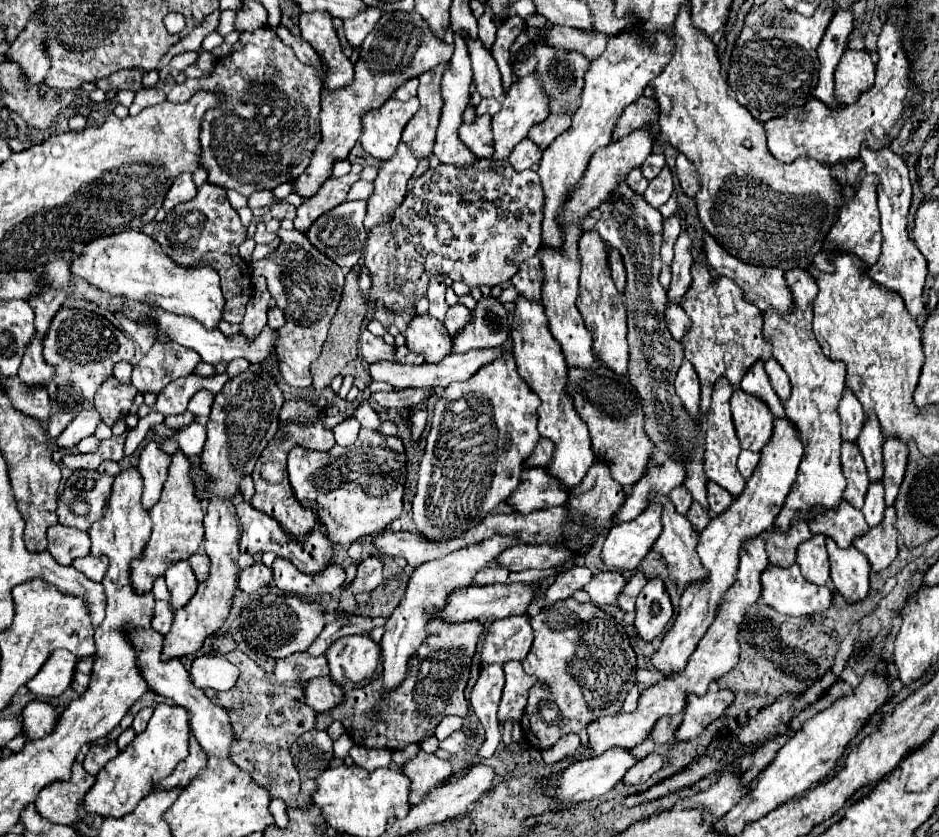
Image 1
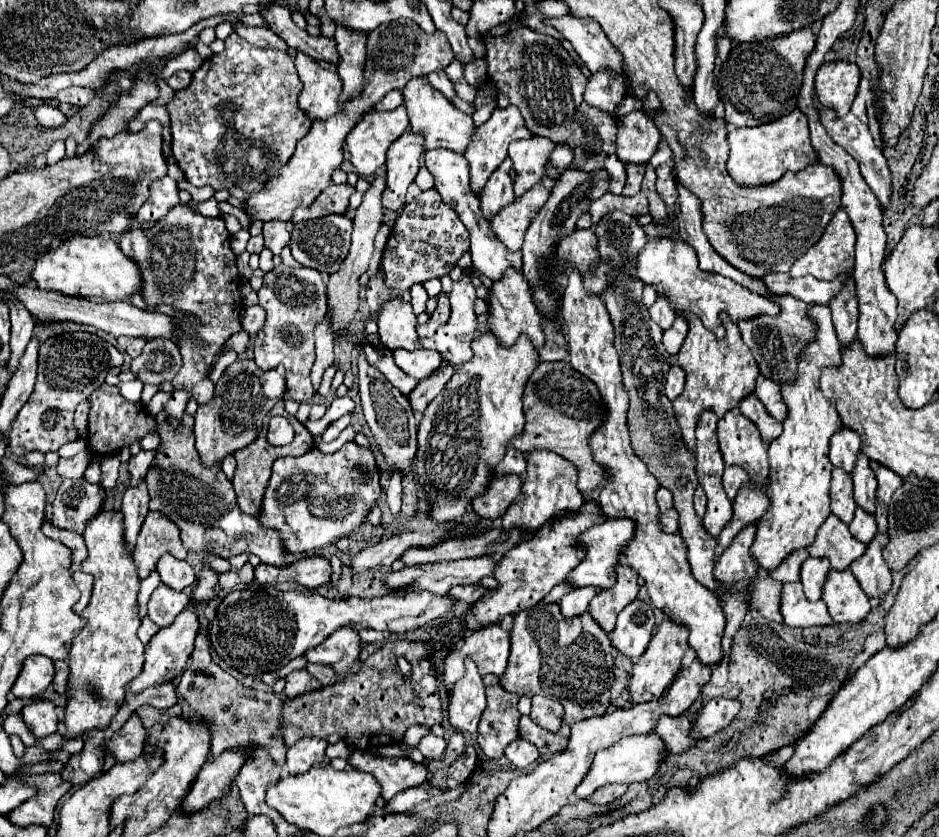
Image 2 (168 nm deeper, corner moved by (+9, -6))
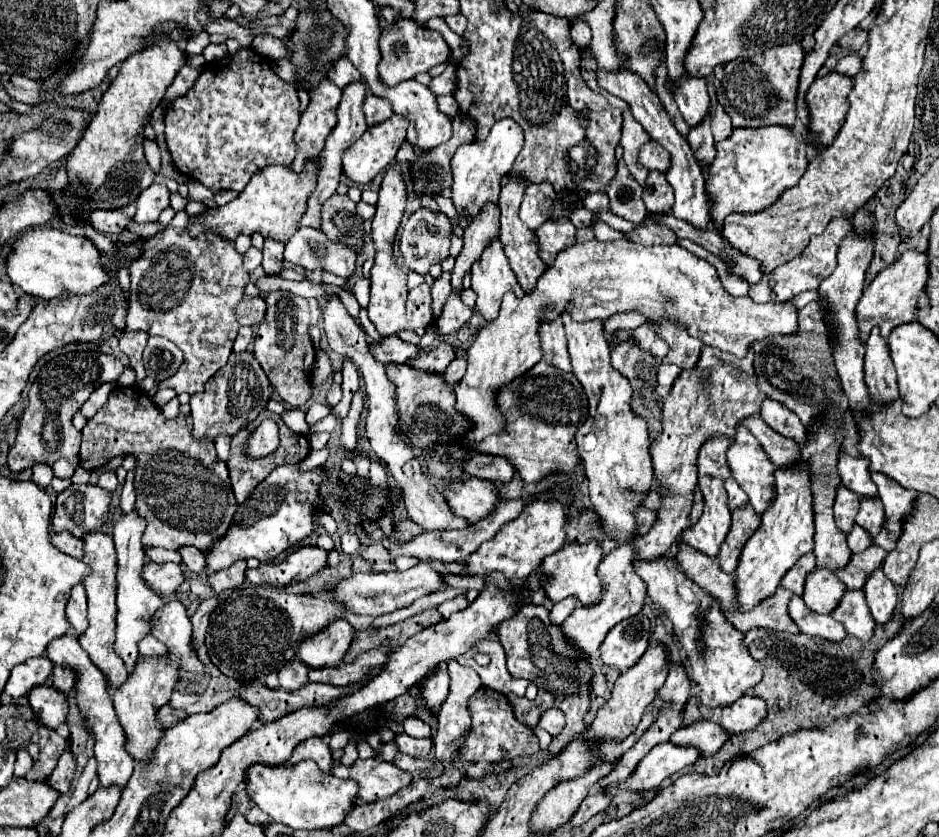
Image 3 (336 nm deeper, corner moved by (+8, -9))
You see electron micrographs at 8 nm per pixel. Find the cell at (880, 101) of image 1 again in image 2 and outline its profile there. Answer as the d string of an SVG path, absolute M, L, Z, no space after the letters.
M799 109L791 111L789 115L757 125L751 129L733 129L729 131L729 159L727 159L727 173L739 187L761 187L779 181L787 171L801 171L807 165L815 163L815 151L809 143L809 127L807 117L799 113Z

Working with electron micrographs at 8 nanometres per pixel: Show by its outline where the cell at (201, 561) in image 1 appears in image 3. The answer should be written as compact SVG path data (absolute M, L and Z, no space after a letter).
M166 562L166 564L146 564L142 572L144 580L154 592L160 592L162 596L174 596L178 586L186 580L186 574L182 566Z

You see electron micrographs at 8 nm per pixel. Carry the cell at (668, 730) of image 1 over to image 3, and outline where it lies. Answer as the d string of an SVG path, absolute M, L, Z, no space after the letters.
M696 720L690 726L680 728L676 734L672 734L672 744L676 746L692 746L698 748L702 756L716 754L720 746L728 740L728 732L720 728L720 724L712 720Z

